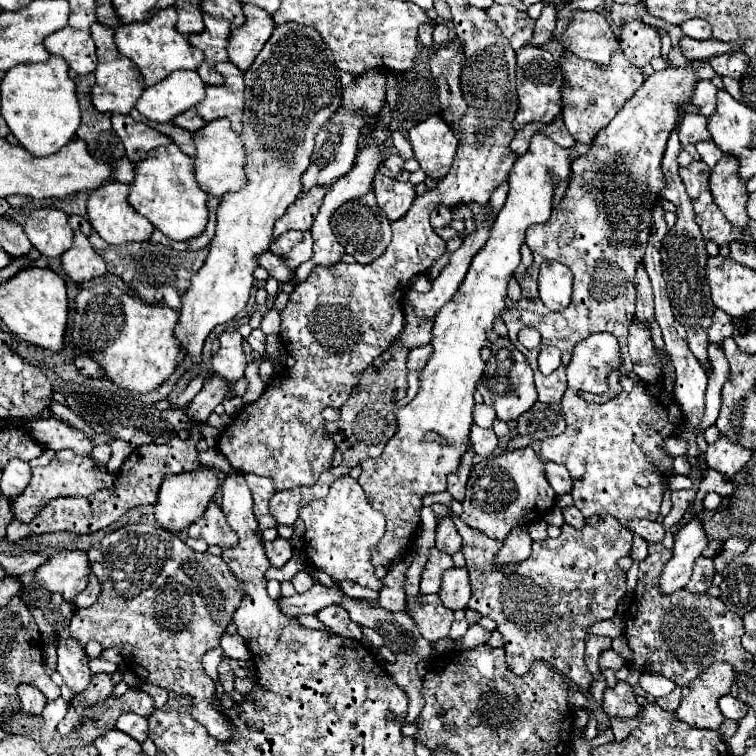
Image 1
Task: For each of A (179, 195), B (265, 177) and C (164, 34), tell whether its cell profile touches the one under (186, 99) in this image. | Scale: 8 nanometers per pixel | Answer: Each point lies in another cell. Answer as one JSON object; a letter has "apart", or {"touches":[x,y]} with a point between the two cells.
{"A":"apart","B":"apart","C":{"touches":[170,73]}}

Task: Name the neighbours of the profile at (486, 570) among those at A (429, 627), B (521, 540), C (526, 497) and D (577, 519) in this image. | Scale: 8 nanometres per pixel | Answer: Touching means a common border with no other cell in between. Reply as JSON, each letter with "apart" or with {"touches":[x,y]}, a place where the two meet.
{"A":"apart","B":{"touches":[511,563]},"C":{"touches":[479,530]},"D":{"touches":[576,527]}}

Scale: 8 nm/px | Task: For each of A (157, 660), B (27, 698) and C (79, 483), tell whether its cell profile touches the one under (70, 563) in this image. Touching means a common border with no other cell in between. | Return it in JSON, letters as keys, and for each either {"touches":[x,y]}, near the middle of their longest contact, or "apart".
{"A":{"touches":[88,560]},"B":"apart","C":"apart"}

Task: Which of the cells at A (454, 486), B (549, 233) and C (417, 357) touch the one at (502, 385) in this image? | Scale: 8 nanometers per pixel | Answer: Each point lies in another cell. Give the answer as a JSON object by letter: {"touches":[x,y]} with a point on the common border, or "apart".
{"A":"apart","B":{"touches":[528,363]},"C":"apart"}

